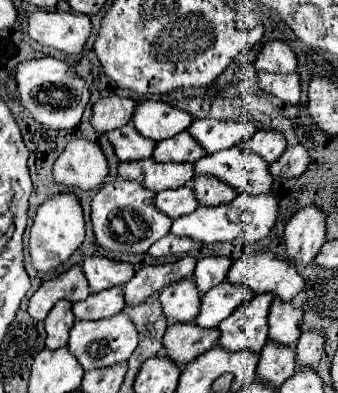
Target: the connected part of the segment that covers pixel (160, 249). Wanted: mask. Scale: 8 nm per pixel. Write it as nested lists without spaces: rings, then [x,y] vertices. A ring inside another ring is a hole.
[[[168,232],[162,240],[154,242],[148,250],[150,256],[154,258],[174,258],[174,256],[182,256],[190,250],[200,250],[202,242],[198,240],[190,240],[190,238],[180,238],[180,236],[174,236],[172,232]]]

